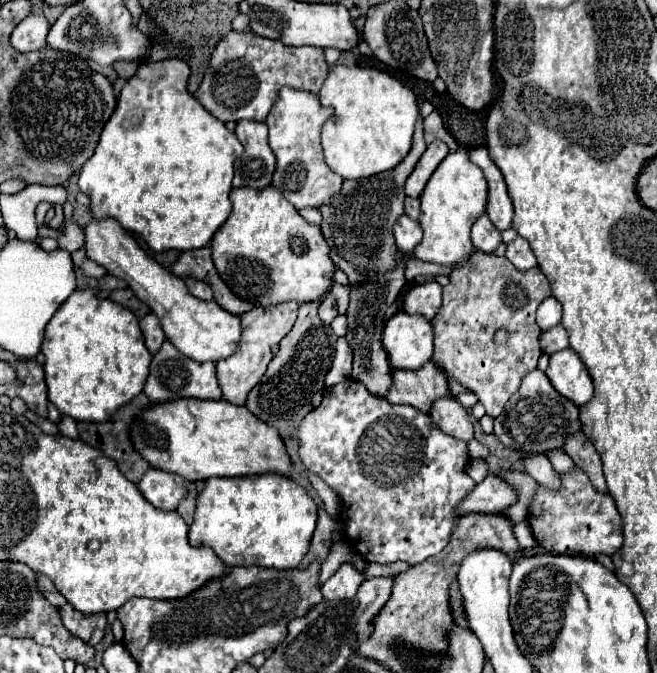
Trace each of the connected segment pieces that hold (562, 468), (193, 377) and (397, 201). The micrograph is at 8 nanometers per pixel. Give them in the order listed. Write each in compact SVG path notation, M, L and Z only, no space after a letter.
M552 449L552 451L548 451L546 455L548 455L548 459L550 459L550 463L552 463L554 471L566 473L566 471L570 471L570 469L574 467L572 459L564 453L564 449Z
M170 341L162 345L162 349L154 355L150 363L150 375L144 385L144 393L150 401L172 401L180 397L196 397L196 399L222 399L222 389L216 379L214 363L198 363L182 355Z
M420 115L412 139L412 149L404 157L404 161L398 163L398 167L366 179L346 179L342 183L342 189L332 197L332 203L318 207L318 211L322 213L320 229L330 245L330 259L348 275L350 285L390 271L396 265L398 247L394 243L392 223L404 213L404 183L426 151L422 119L424 117Z

